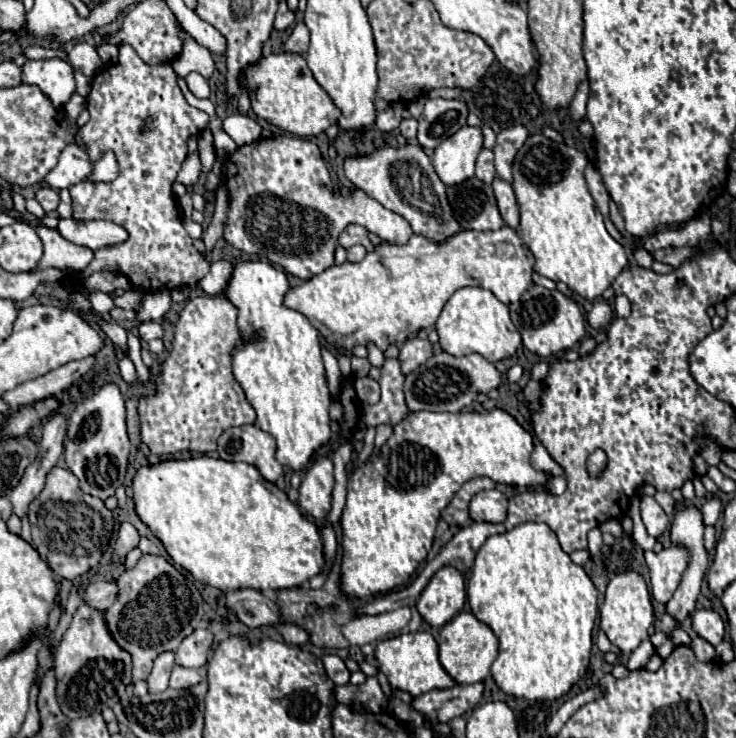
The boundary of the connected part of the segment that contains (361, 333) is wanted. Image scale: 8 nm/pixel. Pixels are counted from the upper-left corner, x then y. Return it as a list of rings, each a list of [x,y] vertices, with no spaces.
[[[504,225],[498,231],[458,231],[442,243],[436,243],[424,235],[412,235],[406,245],[394,245],[390,241],[382,241],[370,251],[362,263],[344,263],[332,265],[320,275],[314,275],[300,287],[292,287],[286,295],[286,305],[304,313],[310,323],[324,335],[324,339],[334,345],[338,351],[348,351],[354,345],[366,345],[368,341],[376,343],[378,349],[386,351],[388,345],[402,345],[412,333],[432,327],[442,307],[450,299],[452,291],[478,285],[492,291],[502,303],[518,301],[530,287],[534,275],[534,255],[512,227]]]

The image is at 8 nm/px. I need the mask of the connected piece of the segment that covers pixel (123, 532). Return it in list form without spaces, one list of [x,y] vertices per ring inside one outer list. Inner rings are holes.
[[[120,523],[120,527],[118,527],[118,539],[116,539],[116,551],[114,551],[116,553],[114,563],[122,563],[126,553],[132,547],[138,545],[138,539],[140,539],[140,535],[138,535],[136,527],[132,527],[130,523]]]

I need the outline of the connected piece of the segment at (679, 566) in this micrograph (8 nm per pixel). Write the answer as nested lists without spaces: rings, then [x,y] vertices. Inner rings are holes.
[[[666,547],[660,553],[644,551],[646,565],[650,569],[652,595],[660,603],[668,603],[674,595],[682,575],[686,571],[686,563],[690,563],[690,551],[686,547]]]

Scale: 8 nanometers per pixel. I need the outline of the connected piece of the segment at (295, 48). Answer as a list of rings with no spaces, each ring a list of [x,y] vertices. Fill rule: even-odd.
[[[298,23],[294,25],[294,29],[290,31],[286,43],[284,43],[284,49],[288,53],[298,53],[298,55],[304,55],[308,51],[308,45],[310,45],[310,33],[306,29],[304,23]]]

